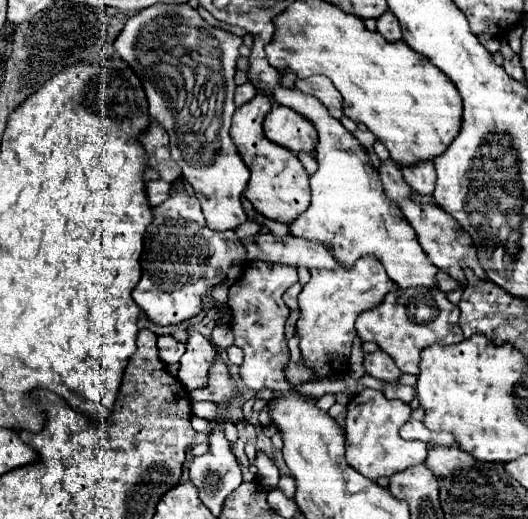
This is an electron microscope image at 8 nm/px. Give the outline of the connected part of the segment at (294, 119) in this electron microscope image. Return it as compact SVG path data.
M274 103L264 119L264 133L276 145L282 145L294 153L314 151L318 143L318 133L310 119L304 119L298 111Z

